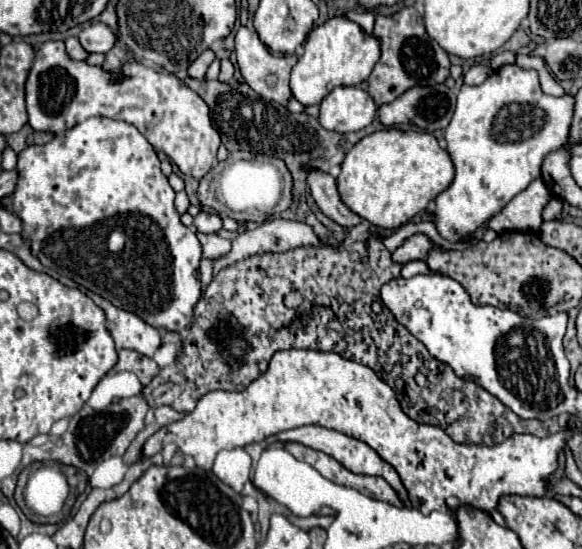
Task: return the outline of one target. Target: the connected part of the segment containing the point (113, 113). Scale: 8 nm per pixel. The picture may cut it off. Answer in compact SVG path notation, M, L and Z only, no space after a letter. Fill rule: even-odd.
M47 41L39 47L35 47L35 63L29 71L29 79L25 85L25 101L27 101L27 113L29 113L29 125L35 131L47 131L47 133L63 133L67 129L73 129L81 121L89 117L109 117L119 119L125 123L131 123L137 127L137 131L153 145L157 153L167 155L181 173L191 175L195 179L201 179L215 163L217 147L221 145L219 133L211 125L209 107L201 97L191 91L189 87L181 85L175 75L169 73L157 73L147 63L129 63L125 65L117 75L105 73L101 67L87 65L85 61L73 61L65 53L63 41ZM113 77L123 77L121 83L113 83Z

